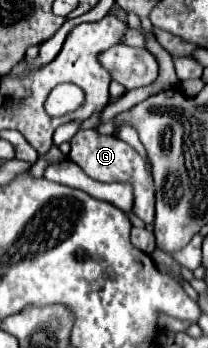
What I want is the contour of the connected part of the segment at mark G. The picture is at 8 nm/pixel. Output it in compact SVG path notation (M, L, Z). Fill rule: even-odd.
M83 130L77 132L71 138L71 152L69 160L79 164L87 176L99 182L131 182L135 188L135 204L133 212L143 220L143 222L153 222L155 214L155 190L153 190L153 178L145 170L143 158L123 140L117 136L101 136L97 130Z

